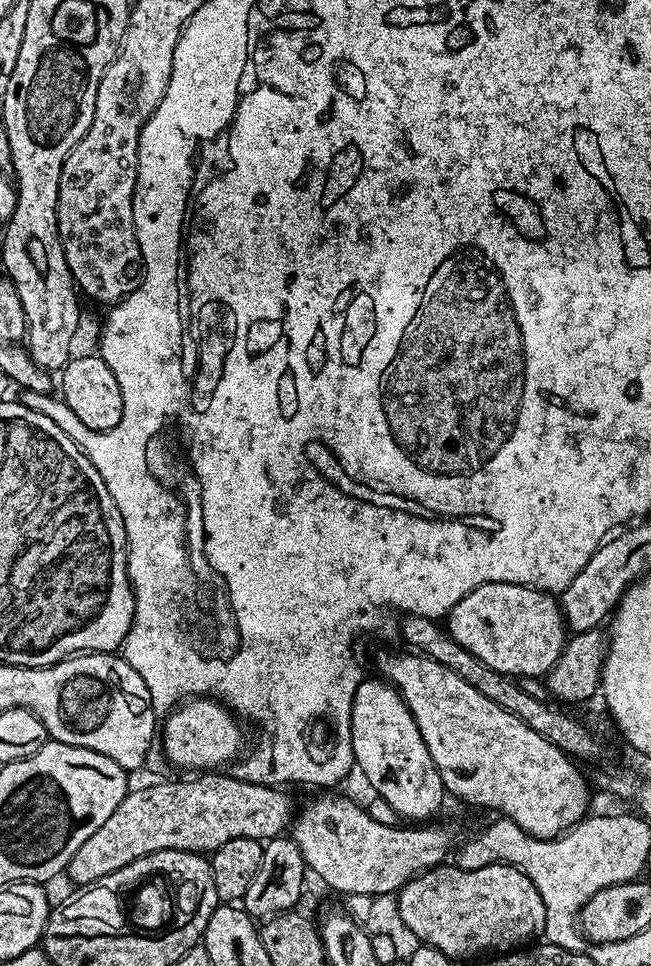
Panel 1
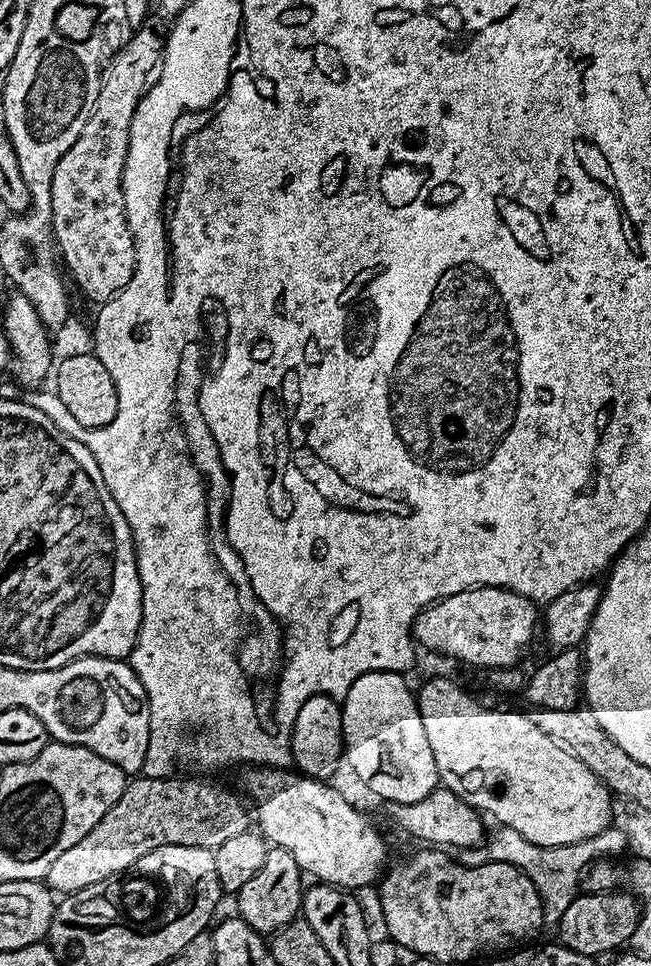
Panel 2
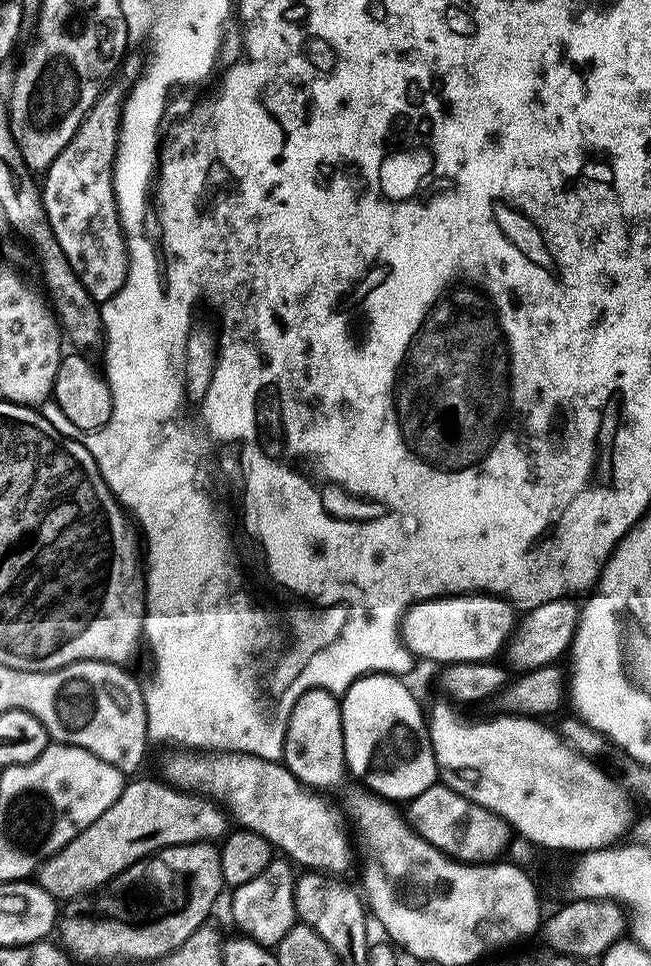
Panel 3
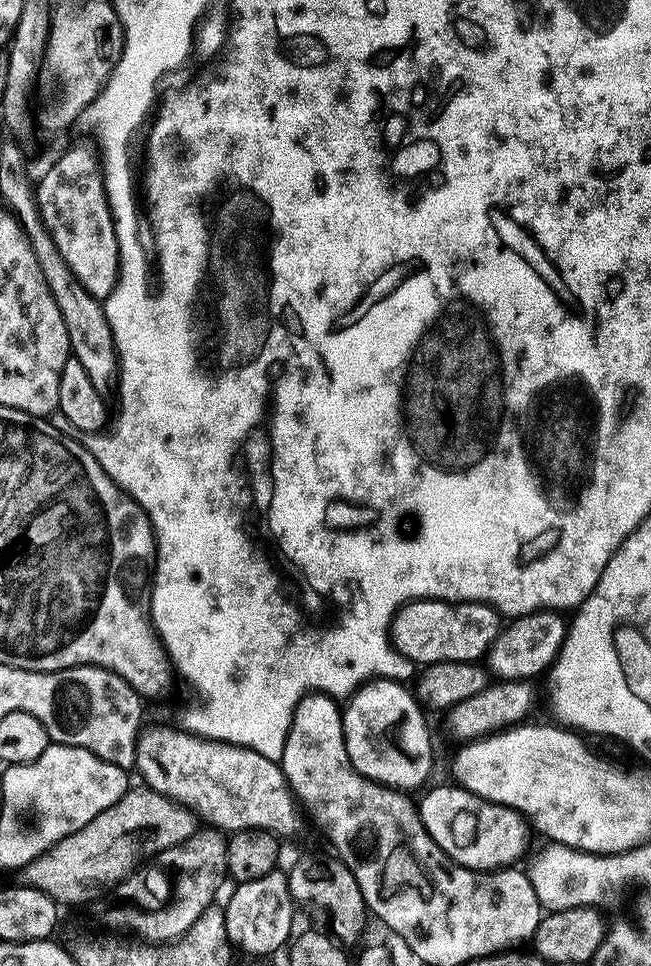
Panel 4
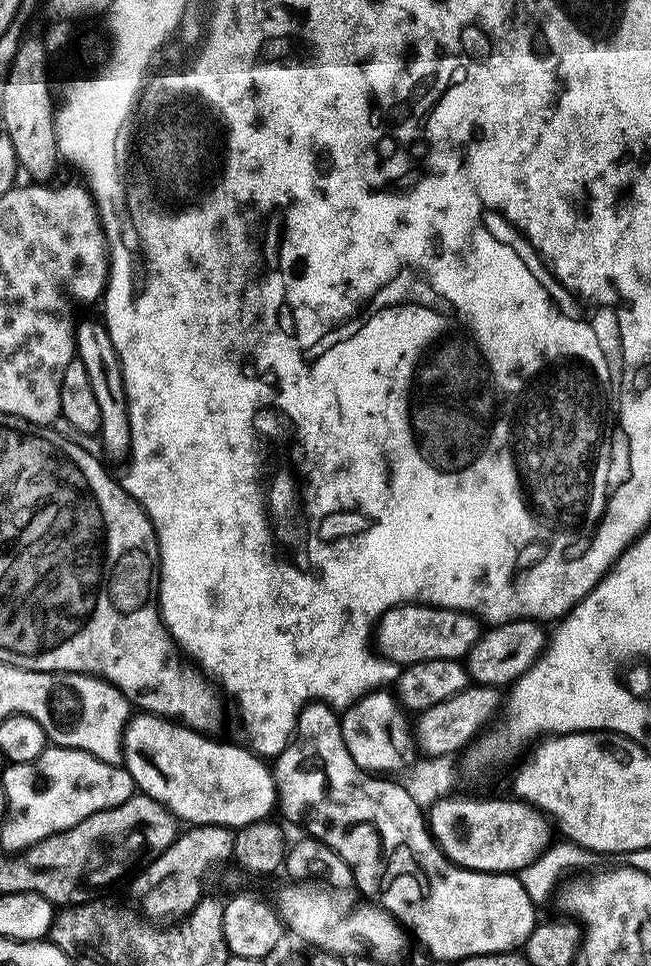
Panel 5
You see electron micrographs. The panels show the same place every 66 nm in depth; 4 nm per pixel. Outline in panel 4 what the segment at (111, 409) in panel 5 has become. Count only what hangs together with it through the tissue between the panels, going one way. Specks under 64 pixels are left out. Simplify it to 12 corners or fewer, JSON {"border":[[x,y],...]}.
{"border":[[49,232],[32,245],[62,318],[71,355],[94,390],[120,387],[114,334]]}

